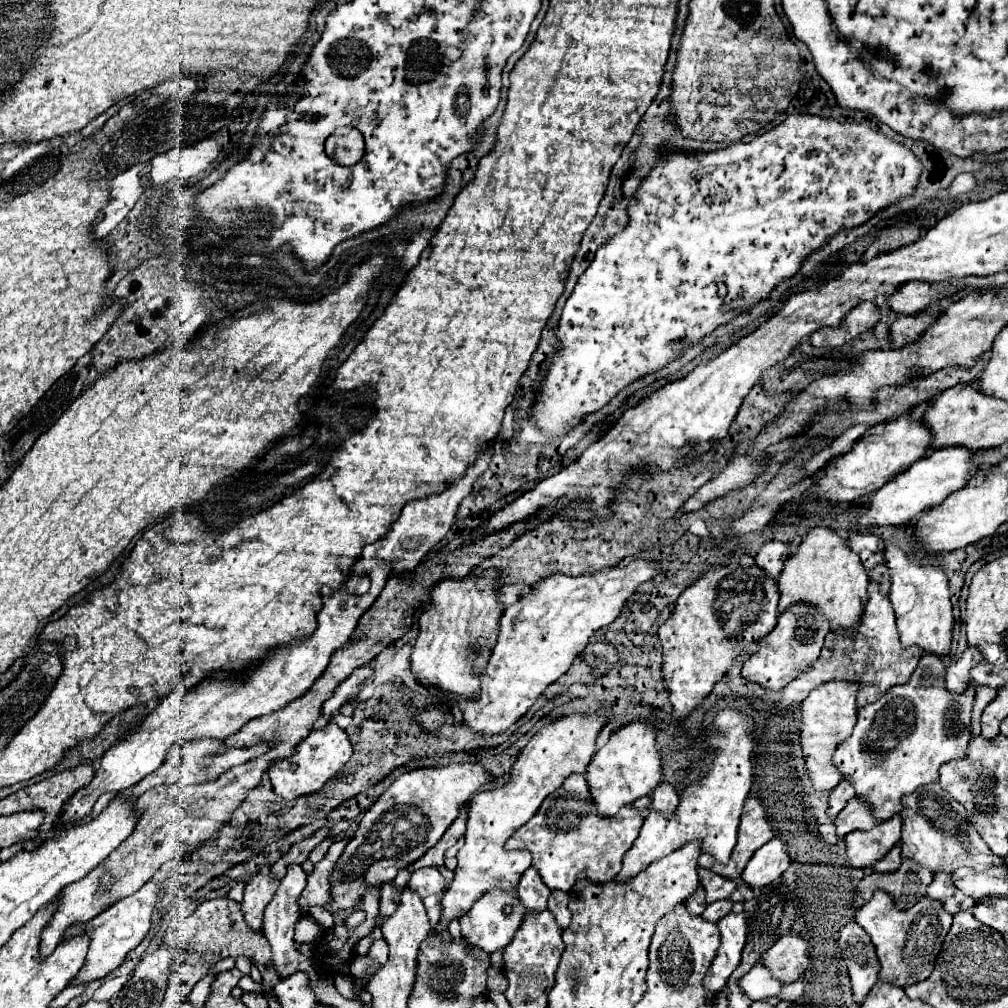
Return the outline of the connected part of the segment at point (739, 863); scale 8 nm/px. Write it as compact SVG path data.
M750 797L746 799L744 811L742 811L742 821L738 827L738 843L736 843L736 849L732 851L728 865L718 863L708 853L700 855L698 865L714 873L726 875L730 879L740 877L740 873L744 871L744 865L748 863L748 857L752 857L752 853L756 853L756 849L760 849L760 845L764 845L764 841L770 841L772 837L774 837L774 831L766 819L764 807L760 805L758 799Z

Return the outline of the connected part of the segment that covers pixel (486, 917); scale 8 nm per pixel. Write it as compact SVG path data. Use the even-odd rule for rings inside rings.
M490 889L488 893L484 893L484 897L476 899L476 903L472 905L472 909L468 913L464 913L460 917L460 933L470 945L480 947L486 953L494 953L498 949L504 949L508 945L508 941L512 941L514 931L520 927L522 919L524 919L524 905L520 905L520 897L518 897L516 889L510 889L510 891ZM506 905L512 907L510 915L504 913Z

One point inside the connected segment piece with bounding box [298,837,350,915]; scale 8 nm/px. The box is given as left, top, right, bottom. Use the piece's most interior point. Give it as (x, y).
(316, 893)

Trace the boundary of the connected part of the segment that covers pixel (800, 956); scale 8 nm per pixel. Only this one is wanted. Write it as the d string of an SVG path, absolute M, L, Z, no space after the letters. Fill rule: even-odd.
M784 935L762 955L762 961L776 979L788 985L798 979L810 965L808 945L800 935Z

